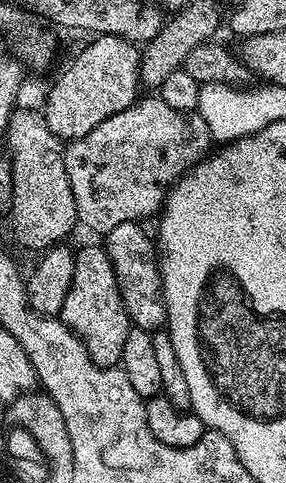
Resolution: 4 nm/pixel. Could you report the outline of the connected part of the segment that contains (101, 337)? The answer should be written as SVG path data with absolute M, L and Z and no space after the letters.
M102 246L83 247L75 251L71 284L57 318L83 342L87 356L98 367L114 367L122 360L125 337L133 324L127 316L113 265Z

